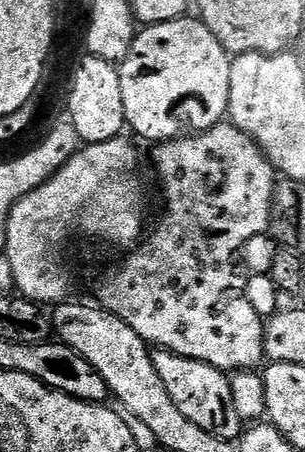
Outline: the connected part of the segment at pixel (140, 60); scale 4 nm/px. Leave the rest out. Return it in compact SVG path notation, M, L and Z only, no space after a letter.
M184 17L182 19L174 19L168 23L162 23L161 25L143 27L136 34L133 45L129 49L129 53L124 57L123 62L118 64L119 76L121 77L121 101L125 101L127 127L130 130L135 130L141 138L152 139L152 144L158 145L166 143L168 139L184 138L188 133L208 131L210 127L215 127L218 123L224 122L225 116L228 114L231 60L232 56L228 55L227 50L221 45L221 41L217 41L217 37L213 37L213 33L209 33L209 29L198 18Z

